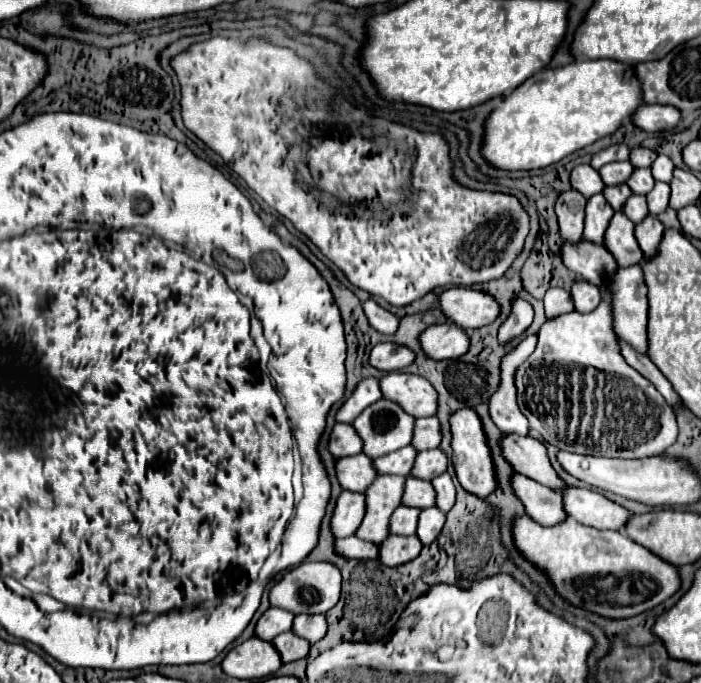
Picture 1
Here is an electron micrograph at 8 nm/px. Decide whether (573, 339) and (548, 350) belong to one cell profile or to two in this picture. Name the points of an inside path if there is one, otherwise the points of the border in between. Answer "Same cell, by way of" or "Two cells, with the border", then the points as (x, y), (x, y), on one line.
Same cell, by way of (563, 351)

